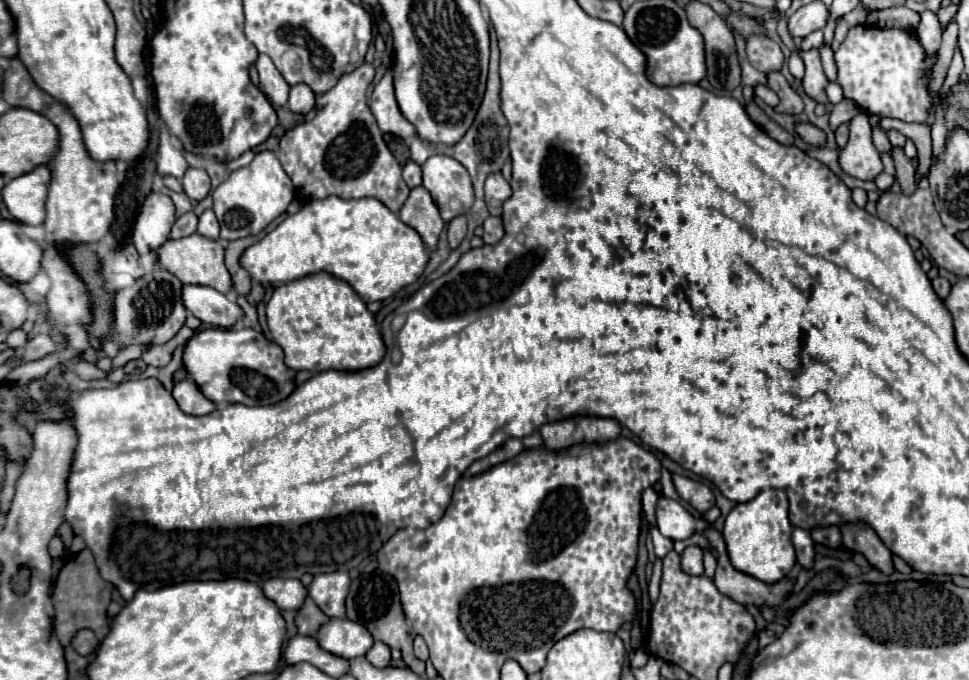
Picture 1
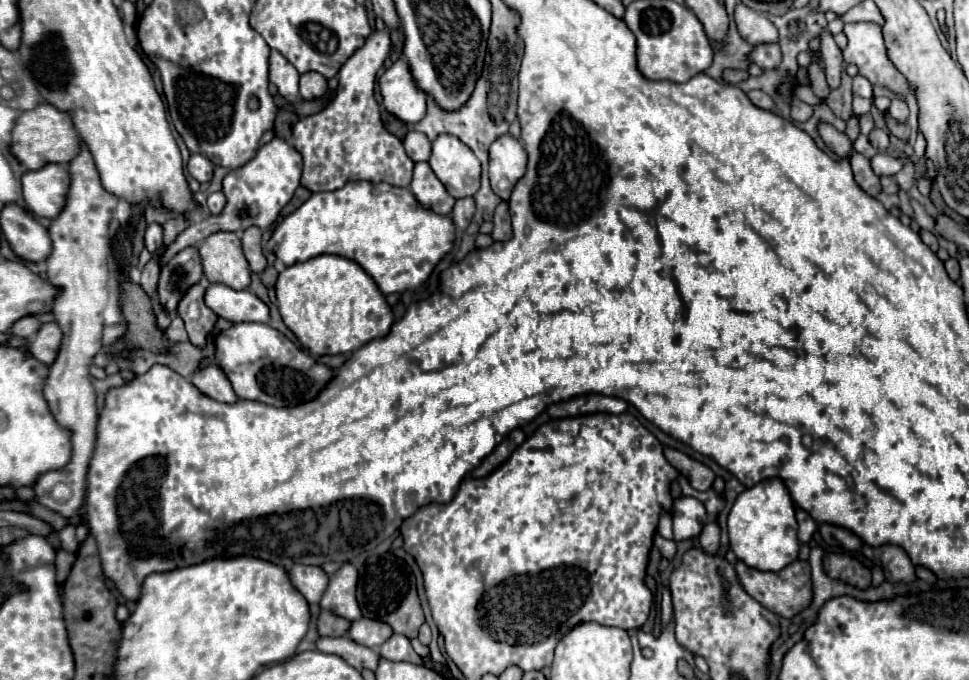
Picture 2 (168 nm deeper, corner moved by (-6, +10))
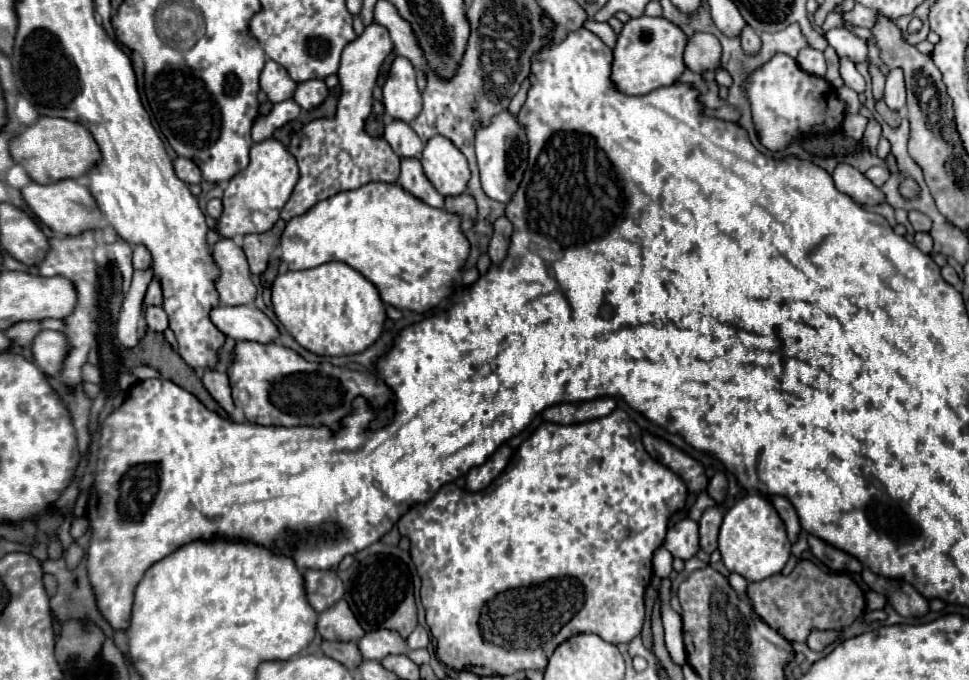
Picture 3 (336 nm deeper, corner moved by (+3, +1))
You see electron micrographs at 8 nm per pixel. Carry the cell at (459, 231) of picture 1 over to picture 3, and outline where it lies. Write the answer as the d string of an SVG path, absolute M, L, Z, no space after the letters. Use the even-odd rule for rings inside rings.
M463 192L459 196L447 196L445 198L445 210L463 216L463 230L473 228L475 216L477 216L477 204L469 192Z

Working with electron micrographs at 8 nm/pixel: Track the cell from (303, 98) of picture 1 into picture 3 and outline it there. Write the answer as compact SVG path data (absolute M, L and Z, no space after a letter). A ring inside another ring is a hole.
M307 80L307 82L301 82L297 86L293 100L303 110L311 110L311 108L319 106L327 98L327 94L329 94L329 90L327 90L327 86L325 86L323 80Z

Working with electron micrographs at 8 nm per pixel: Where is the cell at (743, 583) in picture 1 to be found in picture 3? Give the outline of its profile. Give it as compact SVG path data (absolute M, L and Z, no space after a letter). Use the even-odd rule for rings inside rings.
M801 560L789 576L775 574L765 580L751 582L749 598L755 614L763 618L773 630L777 630L789 642L807 642L807 636L811 634L813 628L829 630L829 628L851 626L855 618L863 616L865 610L865 594L847 574L823 572L819 566L815 566L809 560Z

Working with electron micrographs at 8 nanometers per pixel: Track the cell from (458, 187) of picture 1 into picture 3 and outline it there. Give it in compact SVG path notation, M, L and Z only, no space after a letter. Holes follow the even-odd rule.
M433 136L421 156L423 172L429 182L443 196L457 196L465 192L469 182L467 158L445 136Z

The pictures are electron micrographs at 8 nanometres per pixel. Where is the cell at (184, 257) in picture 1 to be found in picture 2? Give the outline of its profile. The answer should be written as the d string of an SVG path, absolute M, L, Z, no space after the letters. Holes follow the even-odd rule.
M212 233L196 249L200 251L204 277L210 283L224 283L232 289L250 285L250 267L236 233Z

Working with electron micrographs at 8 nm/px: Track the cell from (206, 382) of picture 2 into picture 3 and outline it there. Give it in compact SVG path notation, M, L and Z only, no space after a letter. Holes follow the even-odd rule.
M205 370L203 374L203 386L209 390L209 394L219 402L219 406L231 414L235 410L233 398L231 398L231 386L229 386L229 376L217 370Z

